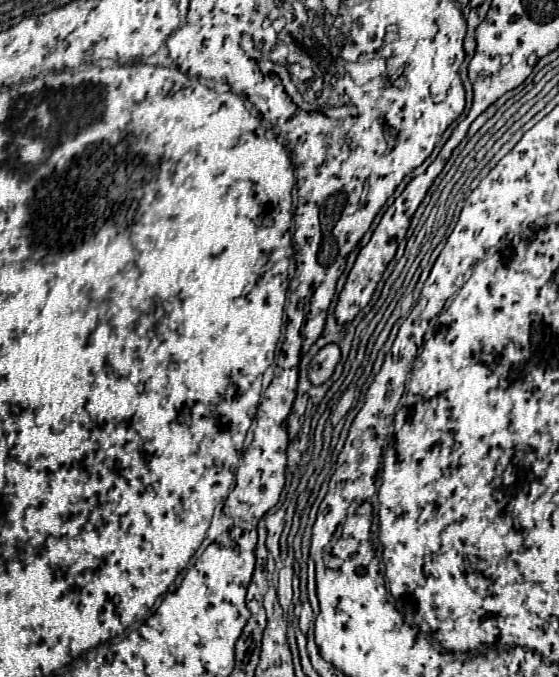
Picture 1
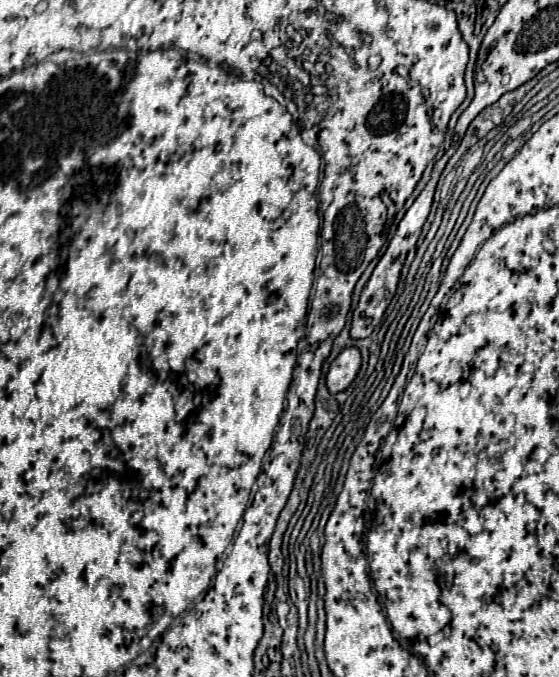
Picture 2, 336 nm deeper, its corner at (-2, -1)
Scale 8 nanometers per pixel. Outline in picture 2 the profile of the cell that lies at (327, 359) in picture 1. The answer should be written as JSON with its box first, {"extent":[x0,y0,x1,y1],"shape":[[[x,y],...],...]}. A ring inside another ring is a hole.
{"extent":[326,346,362,394],"shape":[[[354,346],[344,348],[328,368],[328,374],[326,374],[328,392],[336,394],[336,392],[346,390],[350,386],[350,382],[356,378],[356,372],[360,370],[360,362],[362,360],[360,360],[358,348],[354,348]]]}

